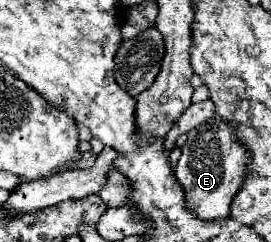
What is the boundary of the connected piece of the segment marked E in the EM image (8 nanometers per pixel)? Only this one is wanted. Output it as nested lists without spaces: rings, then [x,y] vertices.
[[[213,116],[211,120],[187,134],[187,142],[181,148],[181,152],[183,154],[177,162],[175,178],[185,190],[185,202],[189,212],[193,212],[199,220],[227,220],[231,216],[229,204],[241,188],[245,166],[249,162],[249,156],[241,150],[235,132],[219,116]]]

